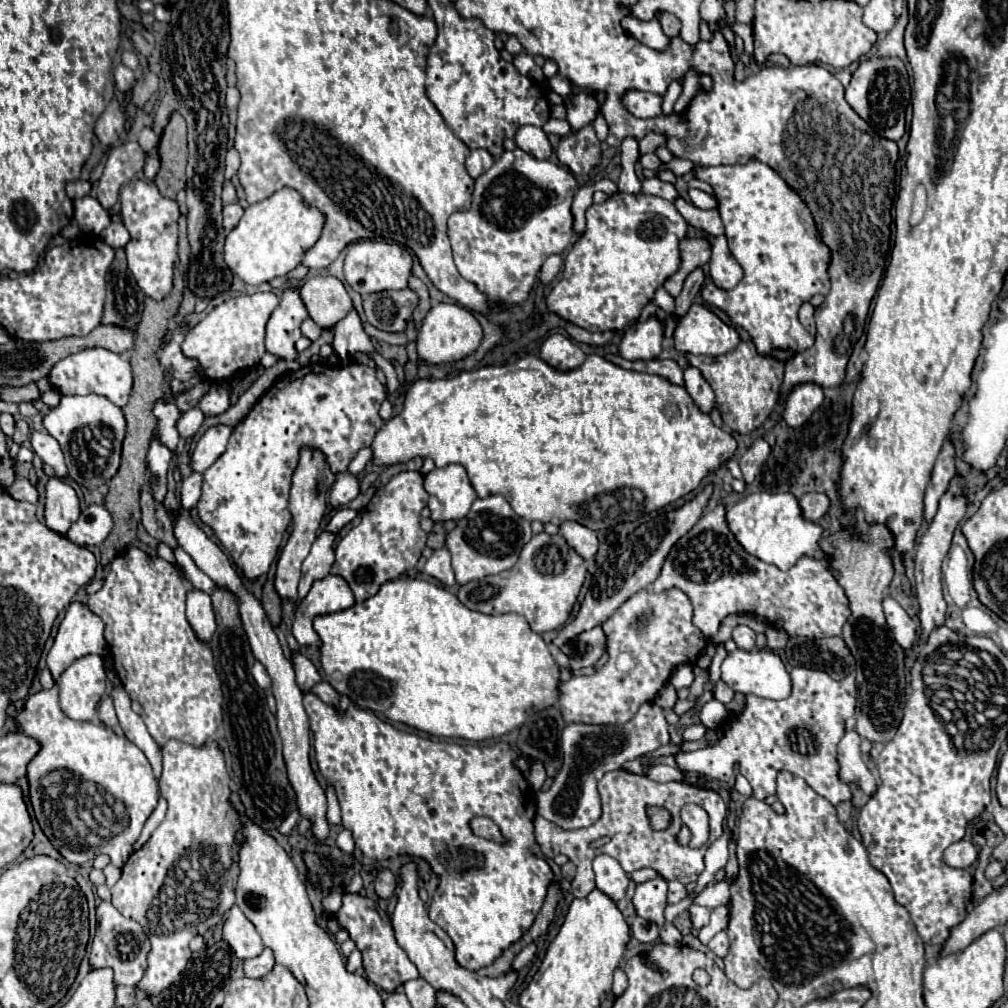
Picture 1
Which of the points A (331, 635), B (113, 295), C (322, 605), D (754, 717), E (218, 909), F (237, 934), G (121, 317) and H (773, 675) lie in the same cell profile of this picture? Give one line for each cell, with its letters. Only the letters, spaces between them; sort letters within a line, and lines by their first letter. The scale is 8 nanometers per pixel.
A
B G
C
D
E
F
H

